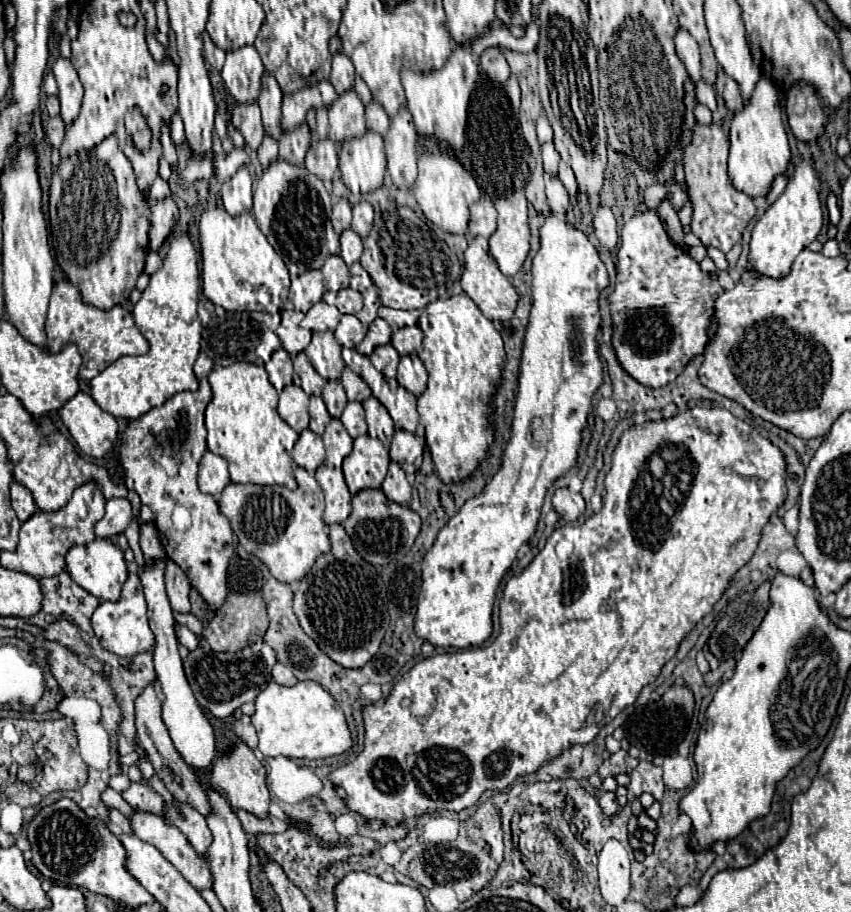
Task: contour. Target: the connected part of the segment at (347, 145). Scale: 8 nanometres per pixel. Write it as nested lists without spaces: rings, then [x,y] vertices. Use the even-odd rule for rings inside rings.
[[[365,132],[359,138],[345,140],[339,150],[343,184],[353,194],[365,194],[383,186],[385,164],[383,138],[377,132]]]

